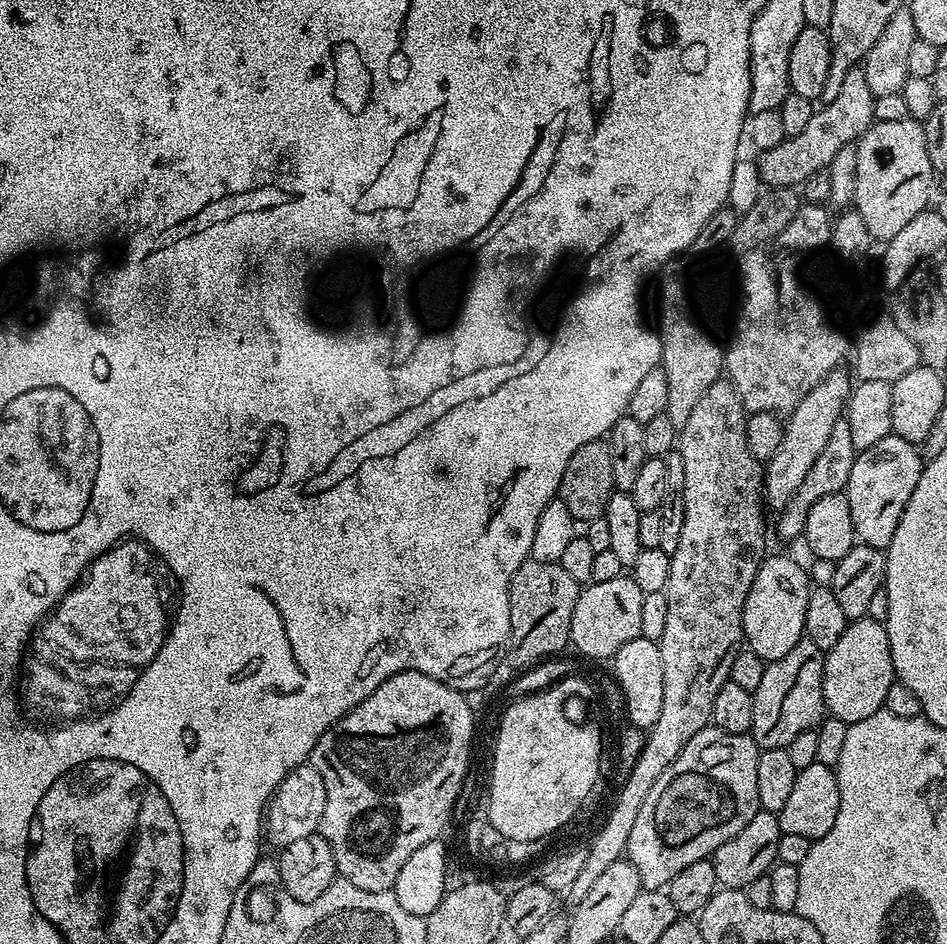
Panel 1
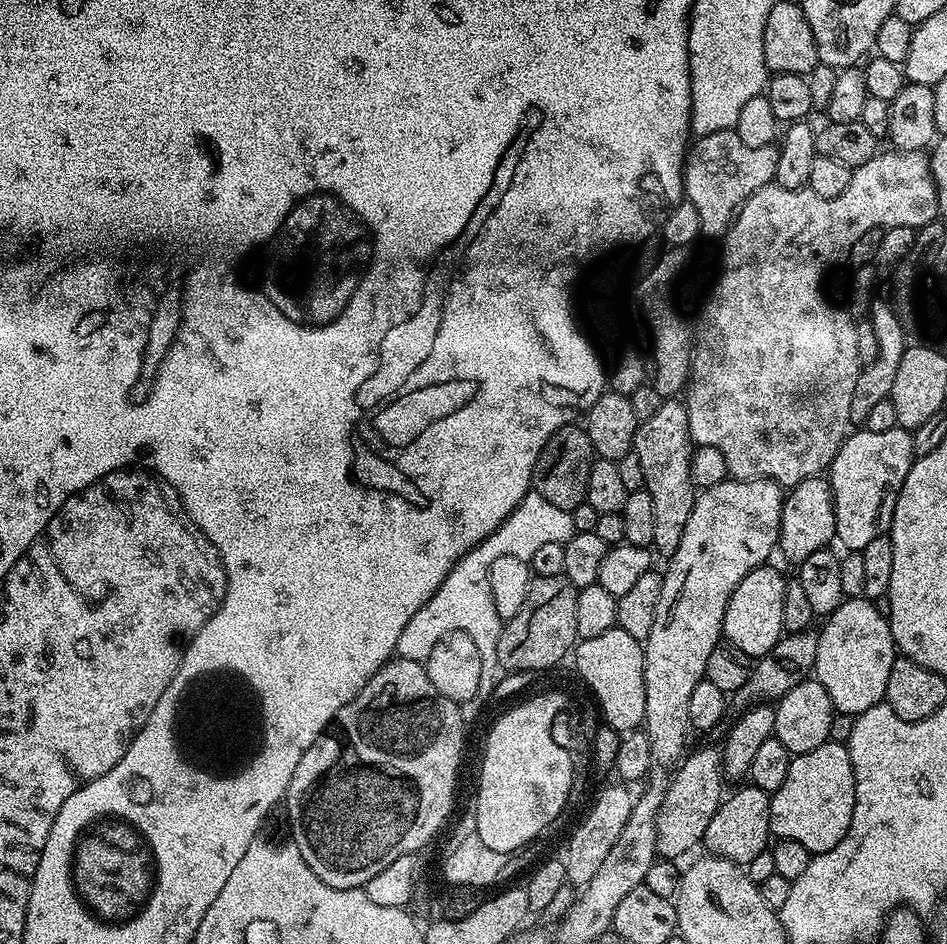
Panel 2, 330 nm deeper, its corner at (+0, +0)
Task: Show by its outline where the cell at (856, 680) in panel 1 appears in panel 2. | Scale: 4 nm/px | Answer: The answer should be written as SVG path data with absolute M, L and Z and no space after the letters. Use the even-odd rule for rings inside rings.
M846 598L823 624L824 629L818 632L814 679L826 686L826 694L830 694L836 712L855 718L884 700L890 666L894 666L898 658L887 615L879 612L875 603L867 598Z

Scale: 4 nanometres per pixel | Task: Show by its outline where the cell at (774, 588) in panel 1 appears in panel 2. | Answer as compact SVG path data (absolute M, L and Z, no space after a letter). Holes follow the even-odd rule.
M761 566L750 570L742 582L730 594L730 602L724 615L723 639L738 646L742 654L759 658L771 650L785 635L782 626L782 602L786 602L786 576L773 566Z

